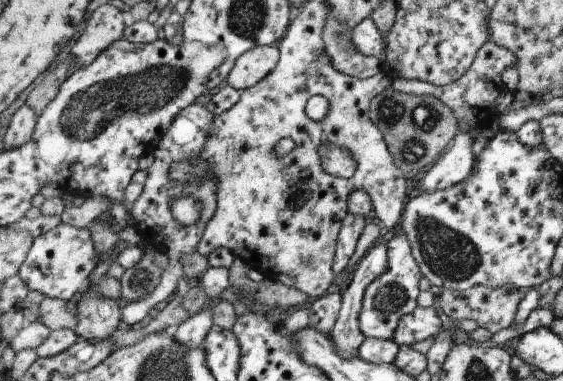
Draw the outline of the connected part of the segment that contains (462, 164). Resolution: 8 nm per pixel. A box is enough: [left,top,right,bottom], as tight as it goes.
[419,131,476,193]

